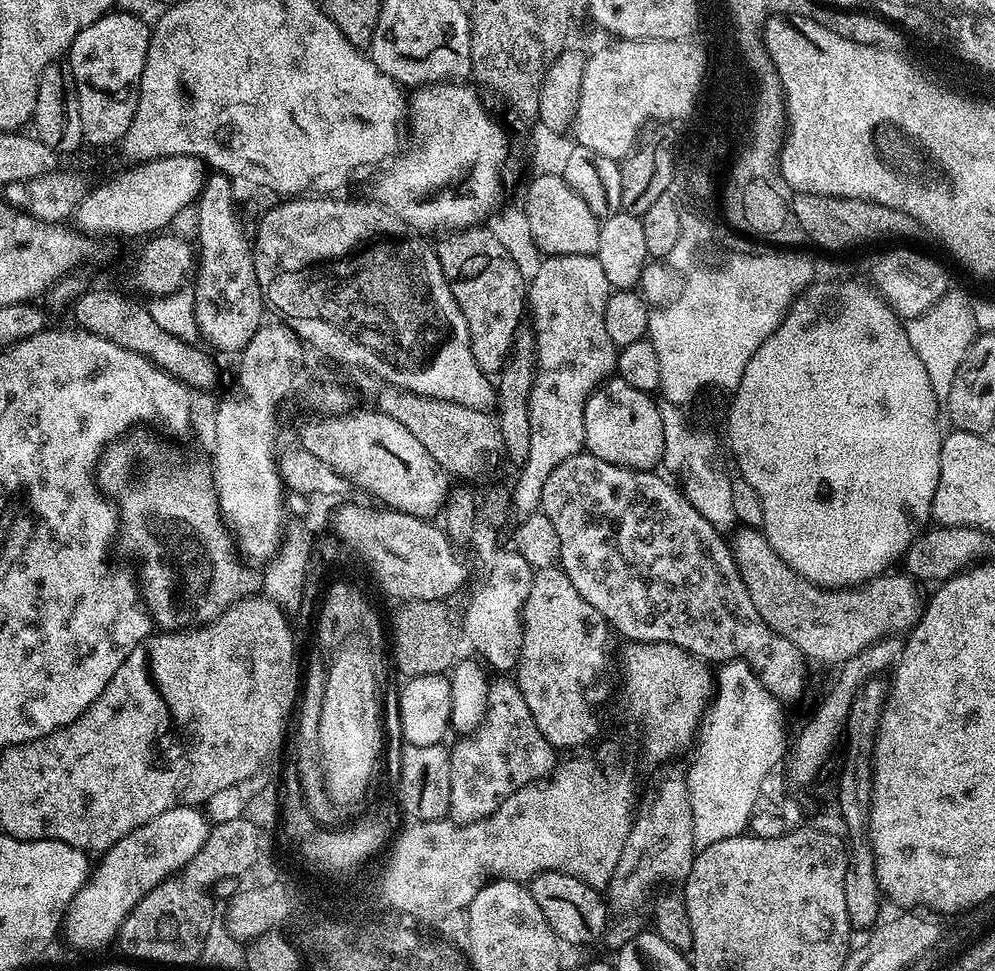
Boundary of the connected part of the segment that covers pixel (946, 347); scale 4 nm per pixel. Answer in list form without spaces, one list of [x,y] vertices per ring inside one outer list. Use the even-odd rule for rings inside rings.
[[[950,290],[933,308],[906,324],[910,346],[914,346],[914,354],[922,358],[922,366],[926,366],[926,374],[930,374],[930,386],[934,386],[936,399],[941,402],[947,401],[954,374],[958,374],[958,366],[962,366],[978,335],[972,305],[971,299],[967,300],[962,293]]]

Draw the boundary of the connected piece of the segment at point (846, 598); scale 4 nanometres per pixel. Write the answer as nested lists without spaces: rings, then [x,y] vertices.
[[[759,527],[739,528],[730,536],[730,547],[738,574],[742,582],[746,582],[746,594],[750,594],[750,602],[754,602],[754,610],[762,614],[762,622],[766,622],[770,630],[794,642],[809,661],[842,666],[879,640],[907,634],[919,624],[925,601],[922,596],[920,600],[921,585],[913,577],[885,574],[851,588],[818,588],[778,558]]]

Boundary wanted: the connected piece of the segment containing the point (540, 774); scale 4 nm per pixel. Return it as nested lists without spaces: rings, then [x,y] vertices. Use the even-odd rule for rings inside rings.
[[[496,678],[488,685],[488,705],[484,718],[465,740],[450,748],[450,806],[448,816],[456,822],[482,820],[494,814],[515,788],[540,782],[558,767],[557,749],[538,730],[538,722],[526,706],[515,679]]]

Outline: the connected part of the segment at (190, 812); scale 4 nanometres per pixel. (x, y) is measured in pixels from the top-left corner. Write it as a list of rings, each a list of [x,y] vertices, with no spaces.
[[[199,807],[166,810],[158,818],[150,818],[126,838],[99,857],[100,865],[91,869],[88,880],[68,904],[62,921],[62,936],[76,948],[104,948],[120,935],[125,918],[150,890],[184,868],[206,842],[210,824],[204,821]]]

